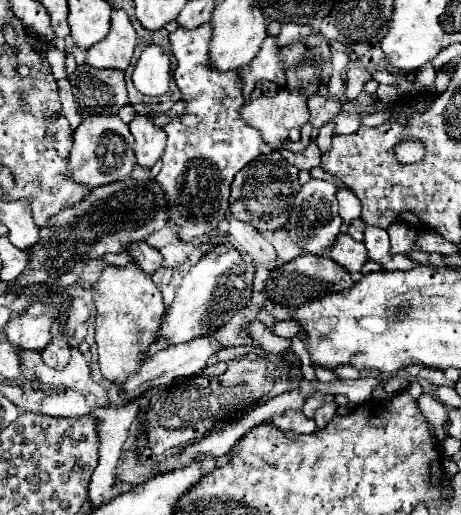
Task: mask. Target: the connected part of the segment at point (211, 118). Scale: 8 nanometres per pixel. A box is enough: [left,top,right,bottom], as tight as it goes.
[156,24,262,240]

